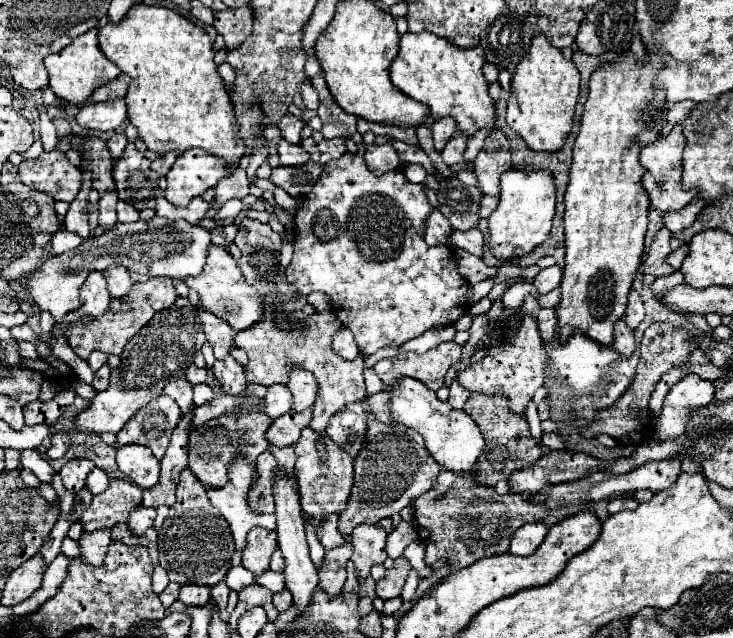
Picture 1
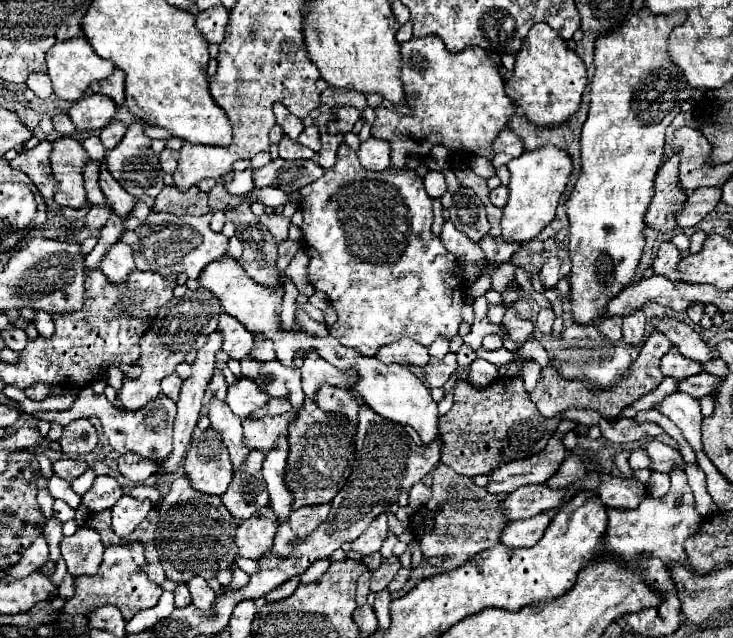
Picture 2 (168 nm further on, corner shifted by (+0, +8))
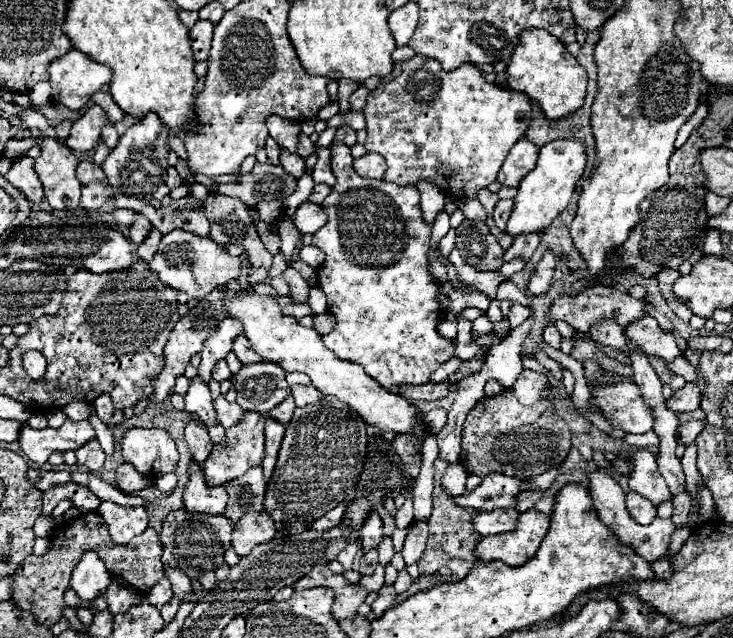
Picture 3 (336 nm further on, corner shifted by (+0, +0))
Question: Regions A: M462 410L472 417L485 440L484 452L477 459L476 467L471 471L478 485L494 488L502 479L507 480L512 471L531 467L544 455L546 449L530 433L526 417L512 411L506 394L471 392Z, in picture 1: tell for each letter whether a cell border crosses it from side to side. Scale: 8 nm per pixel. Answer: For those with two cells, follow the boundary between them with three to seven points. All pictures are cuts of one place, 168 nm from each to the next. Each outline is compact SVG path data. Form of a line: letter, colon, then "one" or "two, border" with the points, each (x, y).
A: one

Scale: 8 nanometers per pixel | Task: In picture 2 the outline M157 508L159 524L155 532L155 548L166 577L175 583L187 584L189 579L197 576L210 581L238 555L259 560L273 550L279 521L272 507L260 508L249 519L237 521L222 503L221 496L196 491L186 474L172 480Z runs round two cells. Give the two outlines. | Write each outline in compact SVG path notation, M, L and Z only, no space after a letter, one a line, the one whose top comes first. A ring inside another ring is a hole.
M186 474L172 480L157 508L159 524L155 532L155 548L170 581L187 584L189 579L197 576L210 581L239 555L235 542L239 521L232 517L221 496L196 491Z
M272 507L260 508L249 519L239 521L235 542L238 553L247 559L259 560L273 550L279 521Z

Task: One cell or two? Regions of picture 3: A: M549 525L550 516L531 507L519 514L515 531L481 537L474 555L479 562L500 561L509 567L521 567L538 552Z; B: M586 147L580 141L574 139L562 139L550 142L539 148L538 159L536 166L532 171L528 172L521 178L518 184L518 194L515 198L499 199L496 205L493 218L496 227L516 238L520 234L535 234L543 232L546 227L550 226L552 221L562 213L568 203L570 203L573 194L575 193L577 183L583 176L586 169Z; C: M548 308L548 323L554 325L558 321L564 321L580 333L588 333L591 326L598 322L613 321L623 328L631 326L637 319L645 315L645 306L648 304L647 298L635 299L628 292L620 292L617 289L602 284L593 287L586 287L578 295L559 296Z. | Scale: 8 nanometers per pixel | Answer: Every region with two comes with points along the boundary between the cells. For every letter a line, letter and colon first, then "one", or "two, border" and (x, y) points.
A: one
B: two, border (513, 198), (513, 207), (506, 221), (507, 231)
C: one

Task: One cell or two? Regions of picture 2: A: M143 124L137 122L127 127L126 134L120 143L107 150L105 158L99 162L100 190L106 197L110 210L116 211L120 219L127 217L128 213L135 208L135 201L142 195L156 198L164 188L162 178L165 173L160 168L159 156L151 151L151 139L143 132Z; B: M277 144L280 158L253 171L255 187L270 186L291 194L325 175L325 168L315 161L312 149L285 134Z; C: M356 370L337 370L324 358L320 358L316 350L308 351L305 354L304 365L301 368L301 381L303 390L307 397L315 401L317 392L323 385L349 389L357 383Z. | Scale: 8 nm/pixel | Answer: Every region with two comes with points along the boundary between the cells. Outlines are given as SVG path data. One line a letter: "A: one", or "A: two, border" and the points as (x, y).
A: two, border (104, 159), (104, 165), (111, 176), (127, 192), (137, 197)
B: two, border (280, 158), (297, 158), (313, 159)
C: one

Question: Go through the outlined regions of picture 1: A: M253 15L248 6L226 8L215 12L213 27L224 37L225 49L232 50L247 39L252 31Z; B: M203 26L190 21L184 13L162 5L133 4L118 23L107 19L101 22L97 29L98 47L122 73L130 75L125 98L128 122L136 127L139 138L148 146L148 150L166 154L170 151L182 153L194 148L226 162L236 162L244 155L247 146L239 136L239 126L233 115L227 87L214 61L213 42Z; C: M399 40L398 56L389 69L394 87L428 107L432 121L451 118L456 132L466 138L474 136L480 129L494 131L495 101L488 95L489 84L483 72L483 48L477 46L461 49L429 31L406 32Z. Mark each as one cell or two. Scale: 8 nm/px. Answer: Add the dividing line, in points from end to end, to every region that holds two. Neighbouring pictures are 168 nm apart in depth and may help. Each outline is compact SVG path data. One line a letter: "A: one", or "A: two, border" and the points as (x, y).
A: one
B: one
C: one

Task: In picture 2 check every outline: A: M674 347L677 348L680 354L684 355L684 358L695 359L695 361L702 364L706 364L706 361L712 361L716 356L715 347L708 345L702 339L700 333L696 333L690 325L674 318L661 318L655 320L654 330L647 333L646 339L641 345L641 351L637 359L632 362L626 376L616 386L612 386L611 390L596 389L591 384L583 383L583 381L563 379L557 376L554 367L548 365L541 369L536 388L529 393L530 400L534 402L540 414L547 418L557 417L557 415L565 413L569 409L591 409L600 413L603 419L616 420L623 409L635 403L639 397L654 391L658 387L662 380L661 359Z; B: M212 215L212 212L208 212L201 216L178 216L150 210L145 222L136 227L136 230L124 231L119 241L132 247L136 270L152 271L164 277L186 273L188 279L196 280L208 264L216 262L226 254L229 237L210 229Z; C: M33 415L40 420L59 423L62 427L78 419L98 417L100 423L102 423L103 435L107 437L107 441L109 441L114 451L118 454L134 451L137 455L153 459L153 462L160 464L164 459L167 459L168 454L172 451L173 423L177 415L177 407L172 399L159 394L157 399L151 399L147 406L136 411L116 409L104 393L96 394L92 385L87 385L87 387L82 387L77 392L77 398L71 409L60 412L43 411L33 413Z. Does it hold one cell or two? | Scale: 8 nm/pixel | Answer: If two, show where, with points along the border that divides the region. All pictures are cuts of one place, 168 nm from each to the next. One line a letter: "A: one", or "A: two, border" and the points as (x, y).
A: two, border (654, 329), (659, 330), (674, 346)
B: one
C: one

